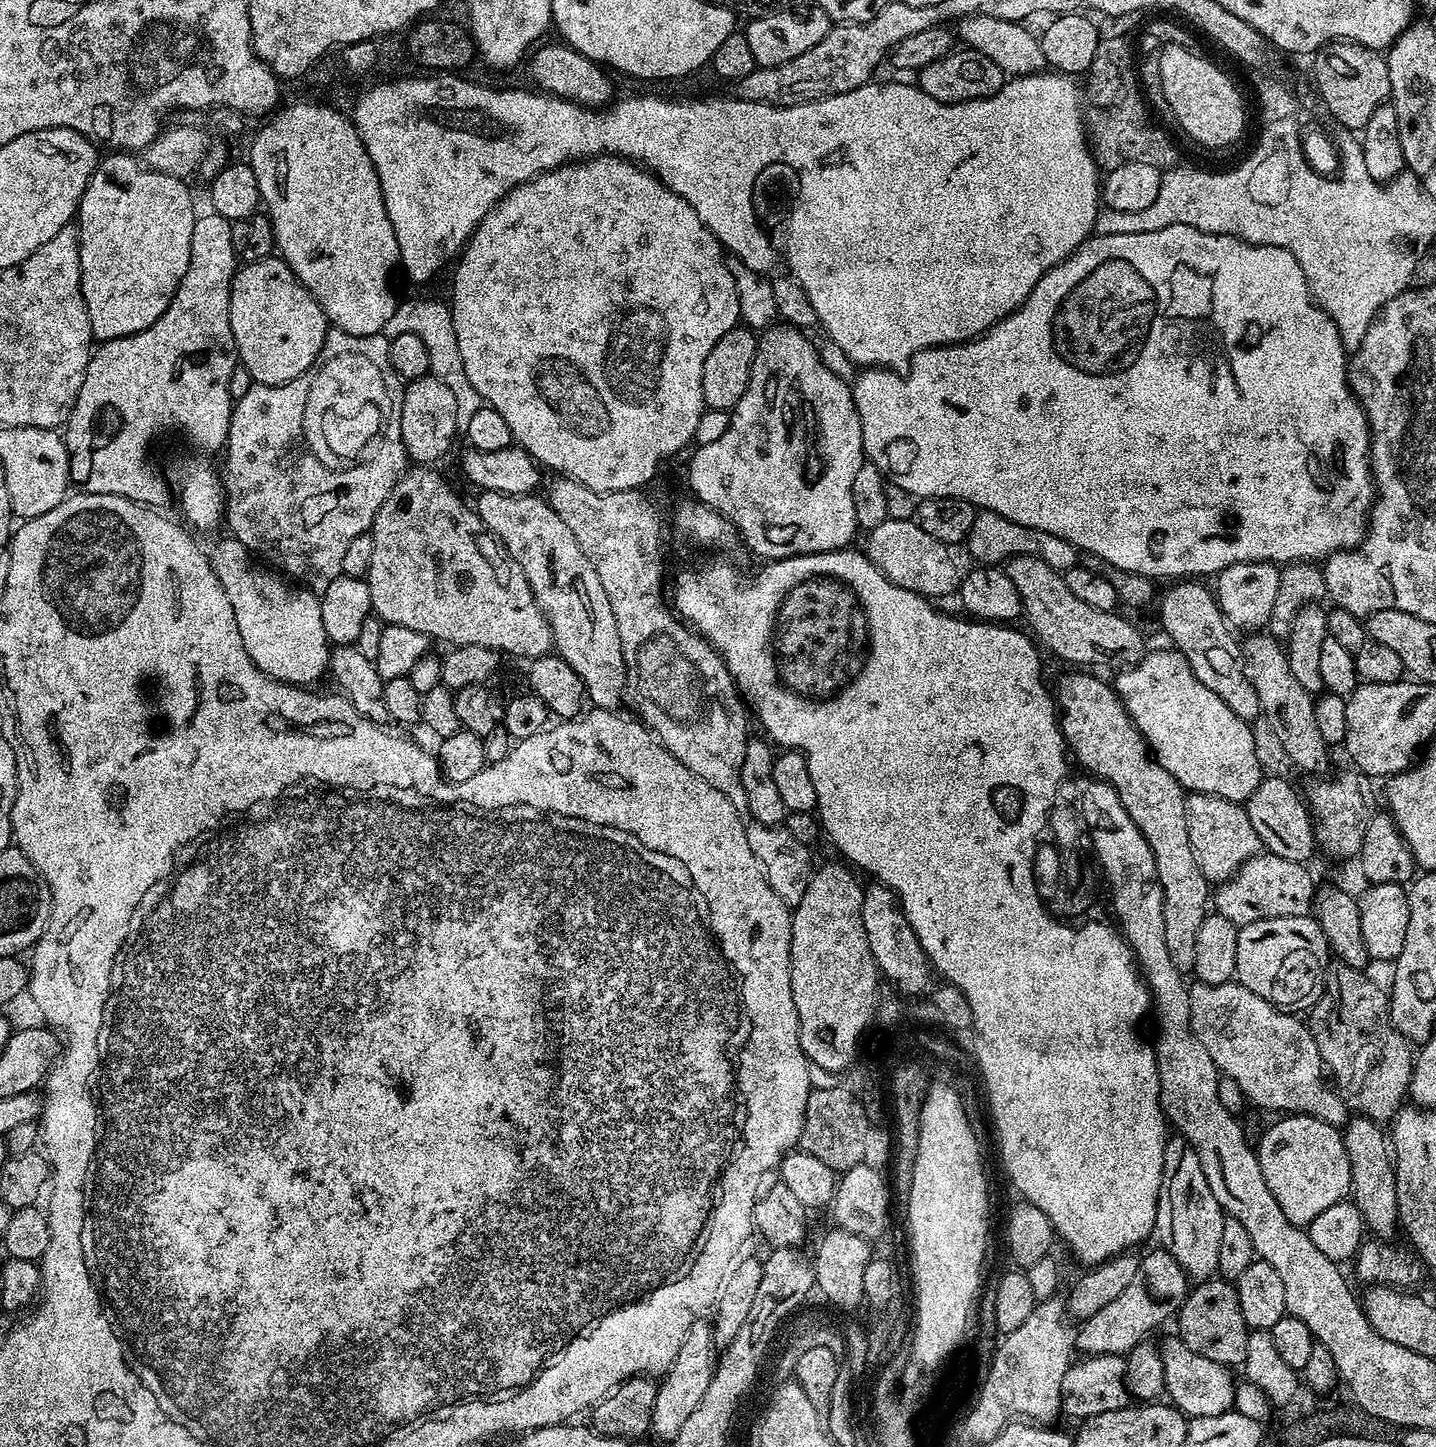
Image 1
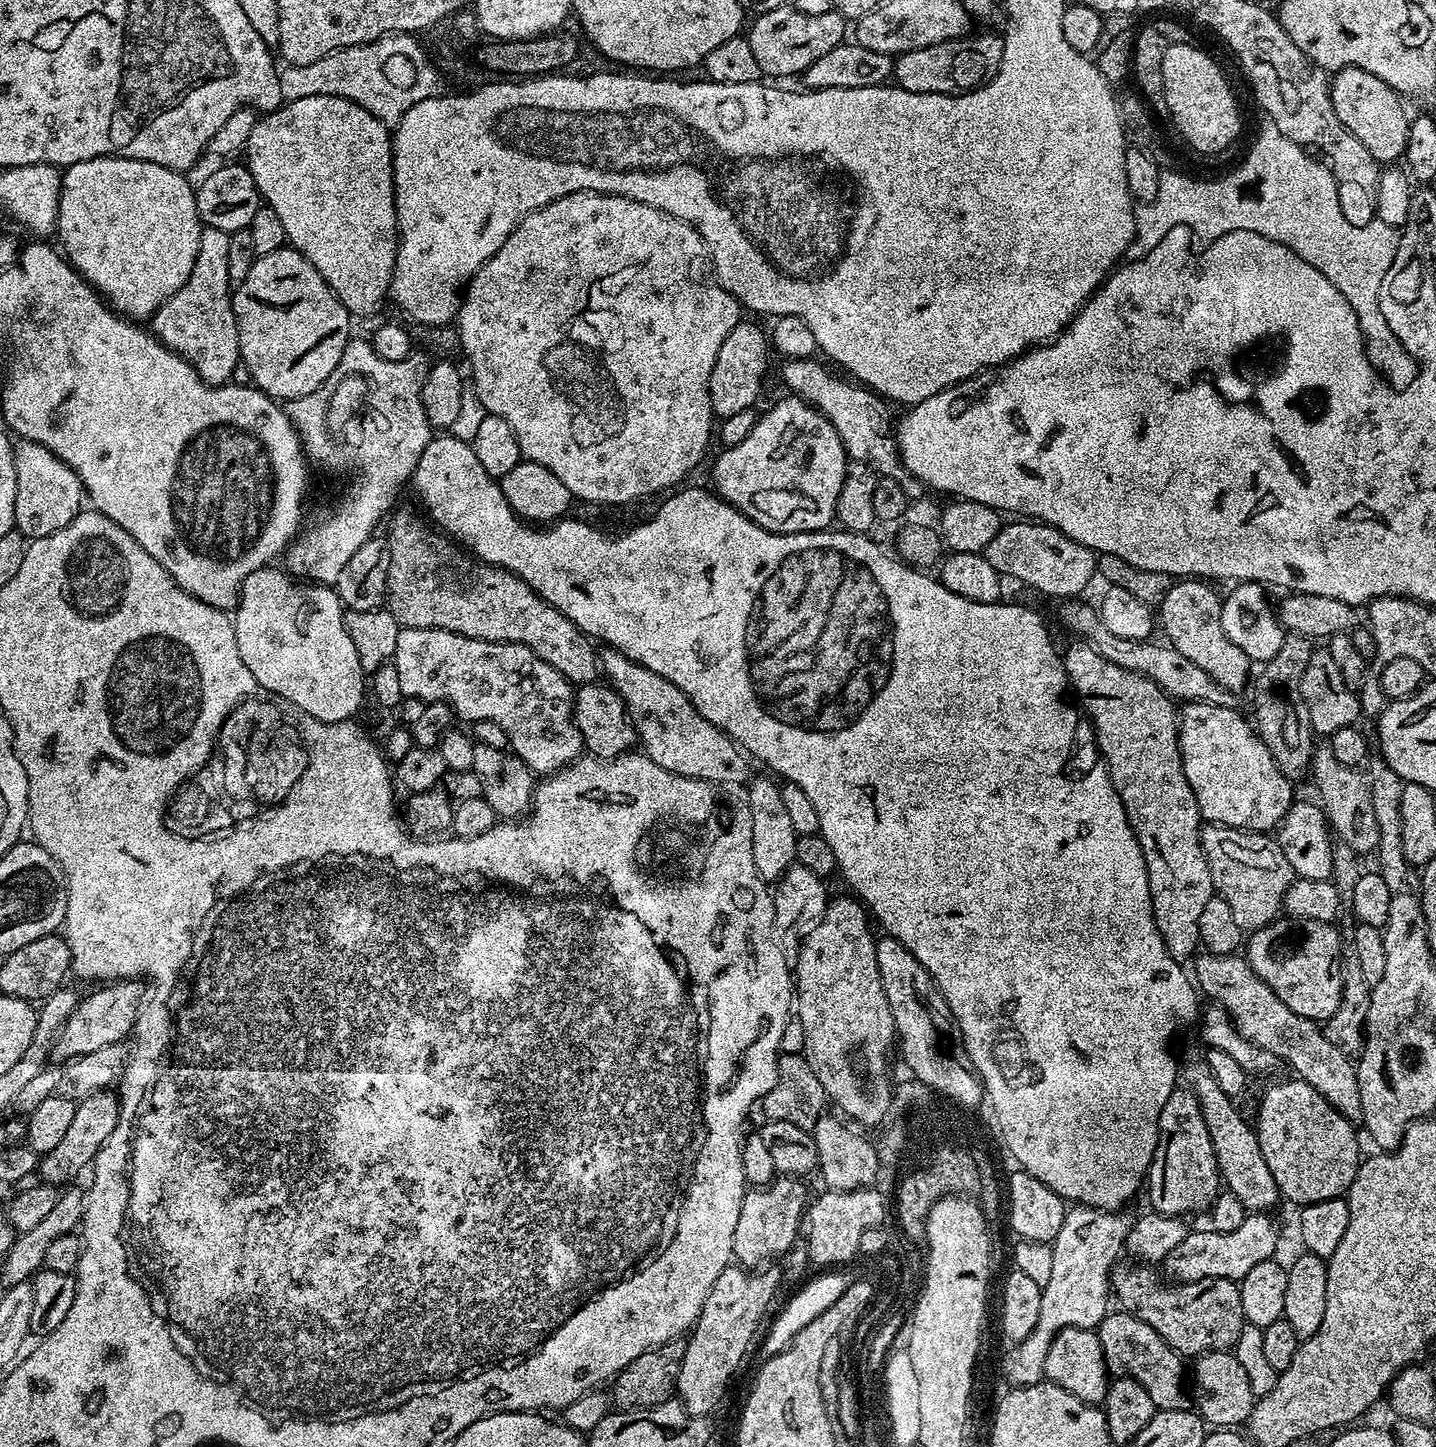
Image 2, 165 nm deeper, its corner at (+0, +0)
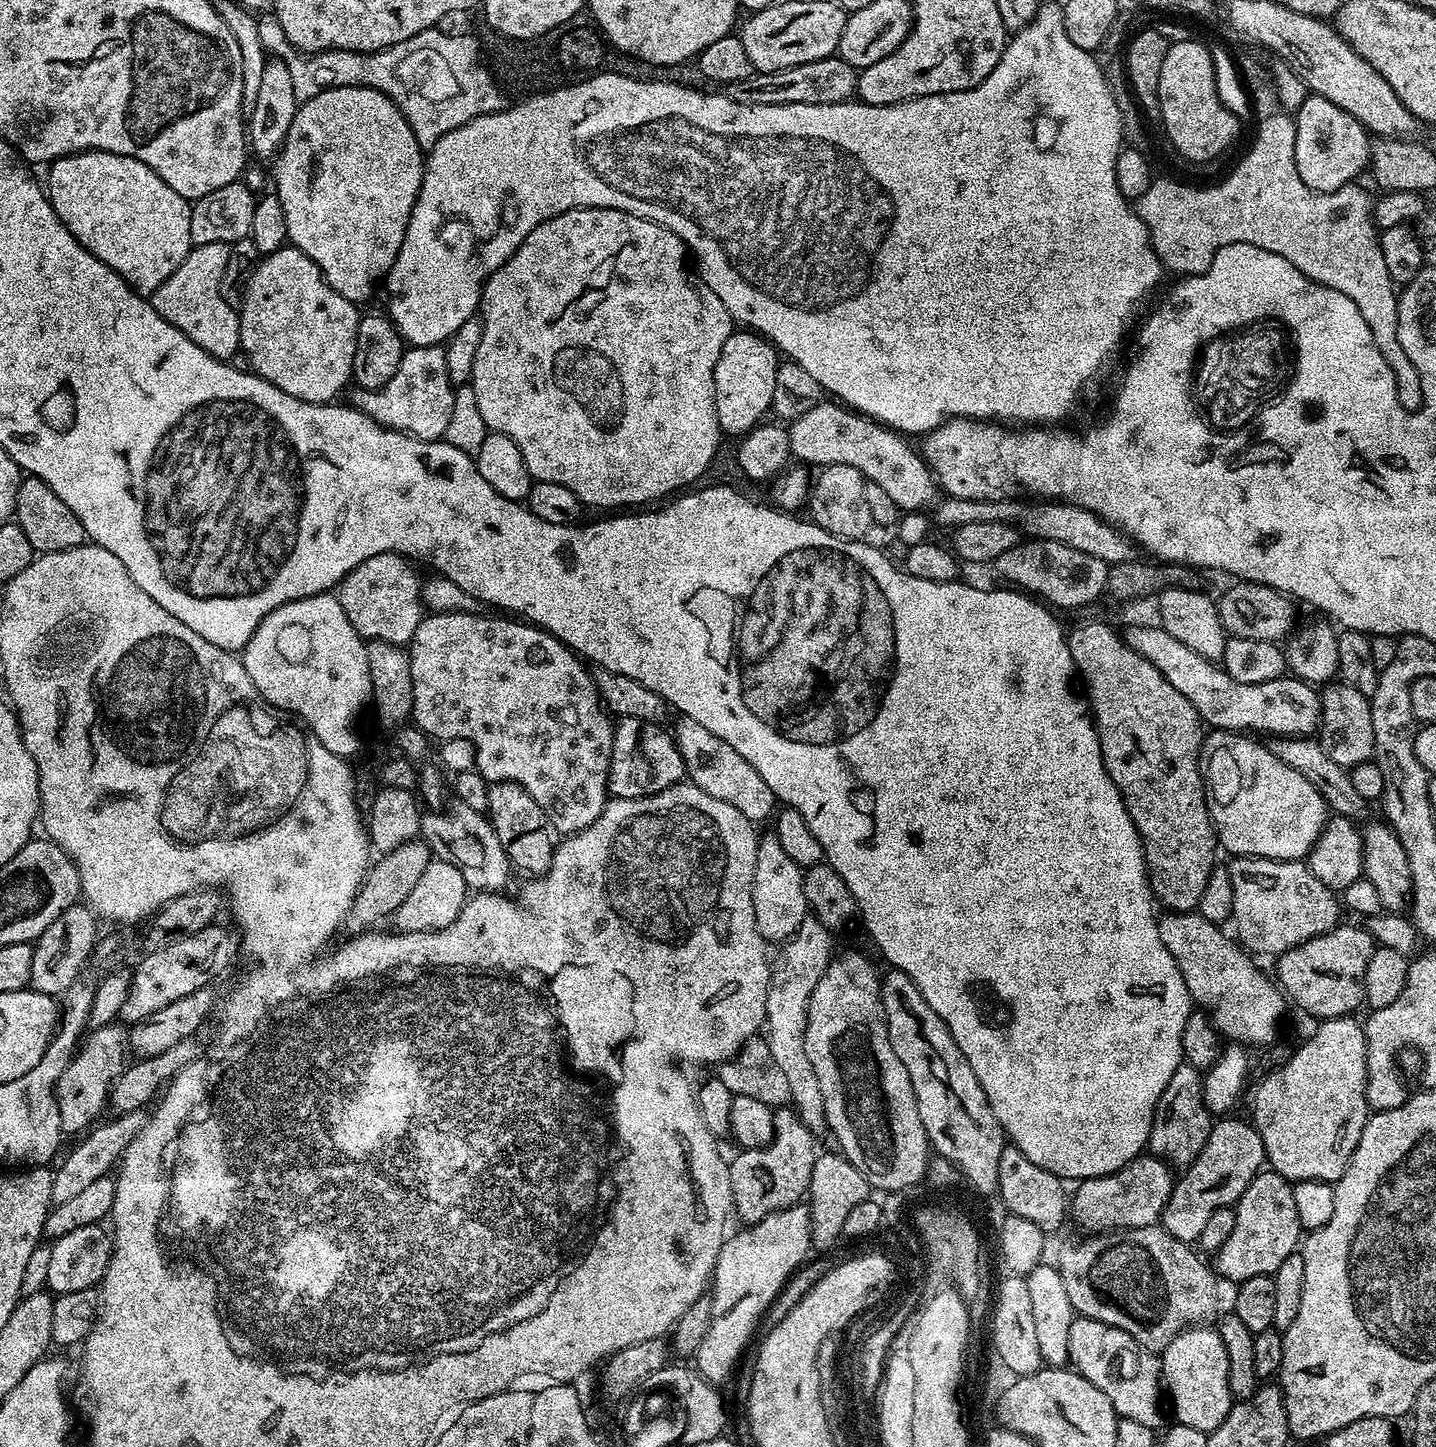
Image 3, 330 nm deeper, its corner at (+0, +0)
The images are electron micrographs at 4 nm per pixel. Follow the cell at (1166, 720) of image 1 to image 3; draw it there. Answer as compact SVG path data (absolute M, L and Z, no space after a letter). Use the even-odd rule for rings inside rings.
M1212 730L1205 735L1204 746L1200 750L1200 767L1204 774L1204 797L1208 800L1208 813L1212 819L1212 827L1216 829L1216 838L1221 849L1224 848L1229 852L1229 857L1238 856L1257 856L1258 858L1266 858L1267 860L1298 860L1303 861L1308 855L1308 851L1314 846L1314 842L1318 838L1318 834L1324 828L1324 824L1328 821L1330 809L1325 804L1322 794L1318 794L1318 790L1314 790L1314 786L1310 786L1310 782L1306 782L1306 778L1302 778L1302 774L1298 774L1298 770L1290 770L1290 766L1286 766L1286 762L1282 762L1278 758L1274 758L1274 754L1263 743L1259 744L1259 739L1253 738L1248 734L1238 732L1222 732Z

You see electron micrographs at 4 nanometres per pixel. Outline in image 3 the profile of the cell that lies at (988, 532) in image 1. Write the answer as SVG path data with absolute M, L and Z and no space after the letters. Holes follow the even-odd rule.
M1031 538L1025 541L1025 544L1023 541L1010 546L1006 554L998 554L994 561L994 568L1012 583L1009 585L1049 605L1057 604L1061 610L1097 603L1101 599L1099 596L1105 595L1110 565L1102 562L1102 558L1093 558L1091 554L1082 554L1082 550L1062 546L1062 542Z

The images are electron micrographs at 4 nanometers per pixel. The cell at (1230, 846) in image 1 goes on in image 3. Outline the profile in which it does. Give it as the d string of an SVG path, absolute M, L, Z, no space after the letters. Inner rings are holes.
M1238 856L1227 865L1230 883L1234 885L1234 910L1231 923L1236 924L1239 943L1249 953L1279 958L1286 950L1315 936L1326 934L1341 923L1342 904L1332 892L1309 870L1307 863L1298 860L1267 860L1257 856Z

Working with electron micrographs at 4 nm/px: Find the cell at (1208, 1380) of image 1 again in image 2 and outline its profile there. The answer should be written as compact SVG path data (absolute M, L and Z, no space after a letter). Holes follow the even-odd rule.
M1112 1310L1104 1317L1100 1327L1095 1329L1095 1333L1100 1339L1104 1365L1109 1373L1137 1380L1146 1390L1146 1394L1150 1394L1154 1406L1159 1411L1183 1412L1189 1407L1189 1393L1184 1393L1185 1361L1154 1329L1146 1326L1146 1322L1130 1315L1129 1312Z

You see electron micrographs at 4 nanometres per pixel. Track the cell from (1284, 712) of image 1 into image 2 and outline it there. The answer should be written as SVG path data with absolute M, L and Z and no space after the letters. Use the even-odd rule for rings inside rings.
M1320 746L1313 751L1310 763L1310 780L1316 783L1318 803L1328 819L1328 827L1335 839L1341 844L1350 846L1357 854L1375 853L1380 846L1378 818L1374 818L1374 802L1370 802L1368 781L1357 769L1342 766L1338 758L1327 746Z

